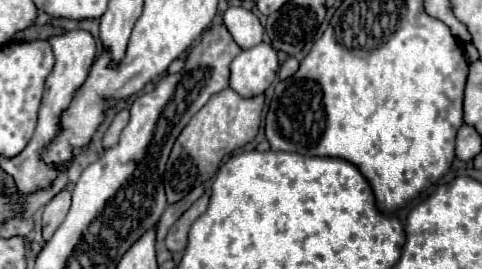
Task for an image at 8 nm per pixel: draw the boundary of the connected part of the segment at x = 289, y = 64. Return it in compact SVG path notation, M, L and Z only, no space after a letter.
M289 57L289 59L281 65L281 69L279 69L279 79L287 79L287 77L291 77L297 69L299 69L299 61L297 61L295 57Z

